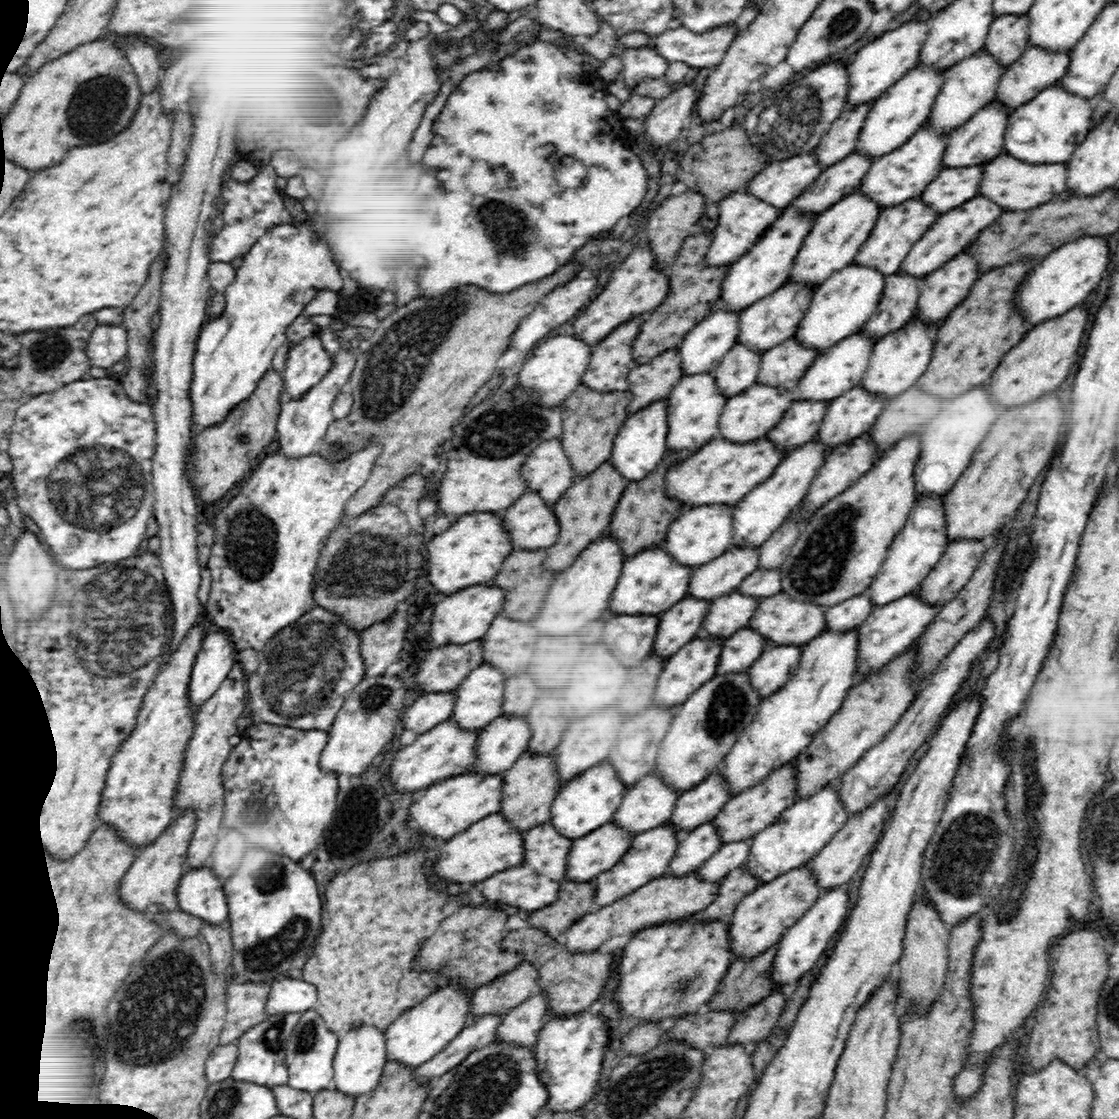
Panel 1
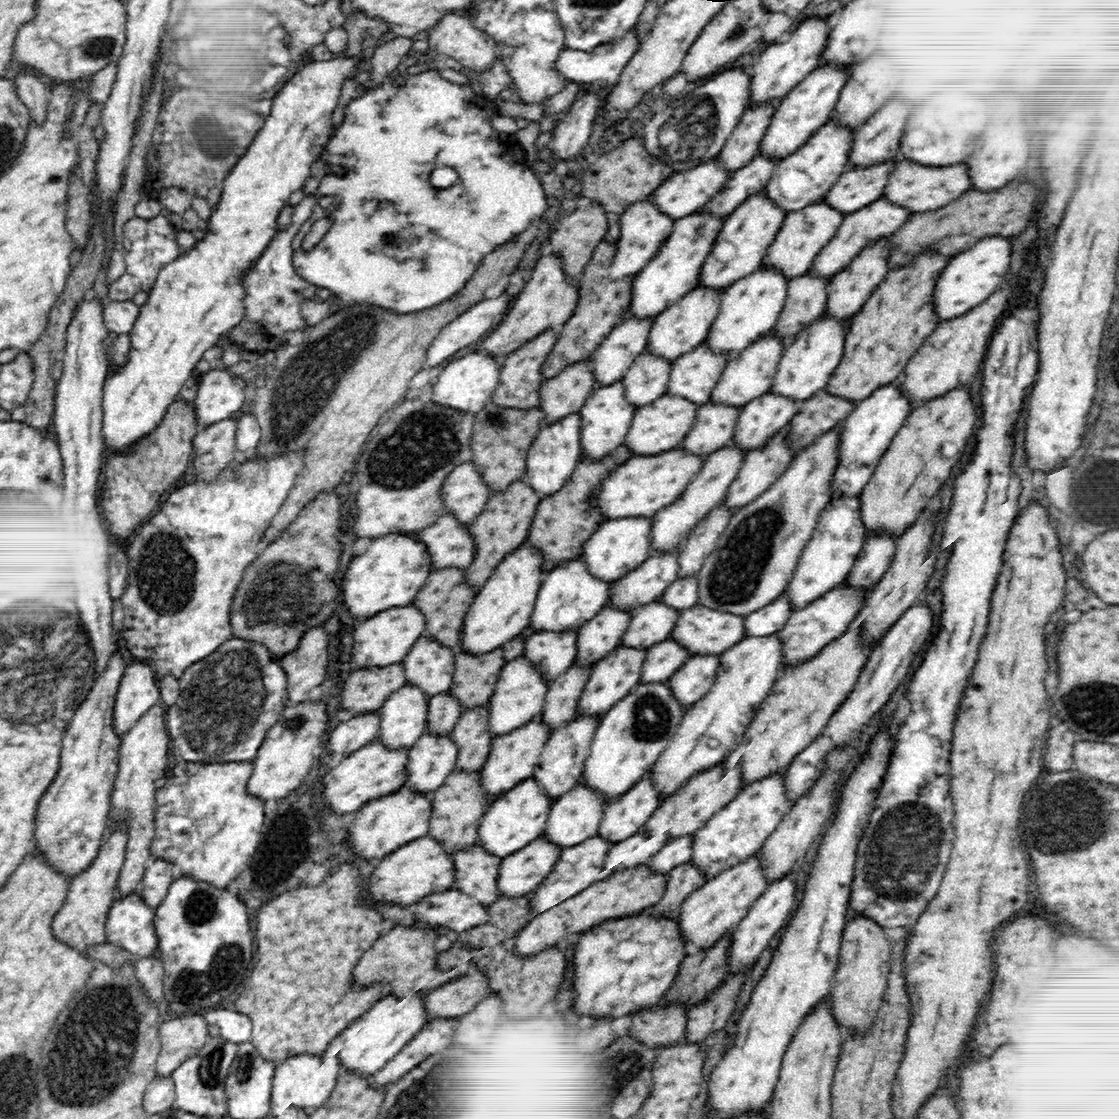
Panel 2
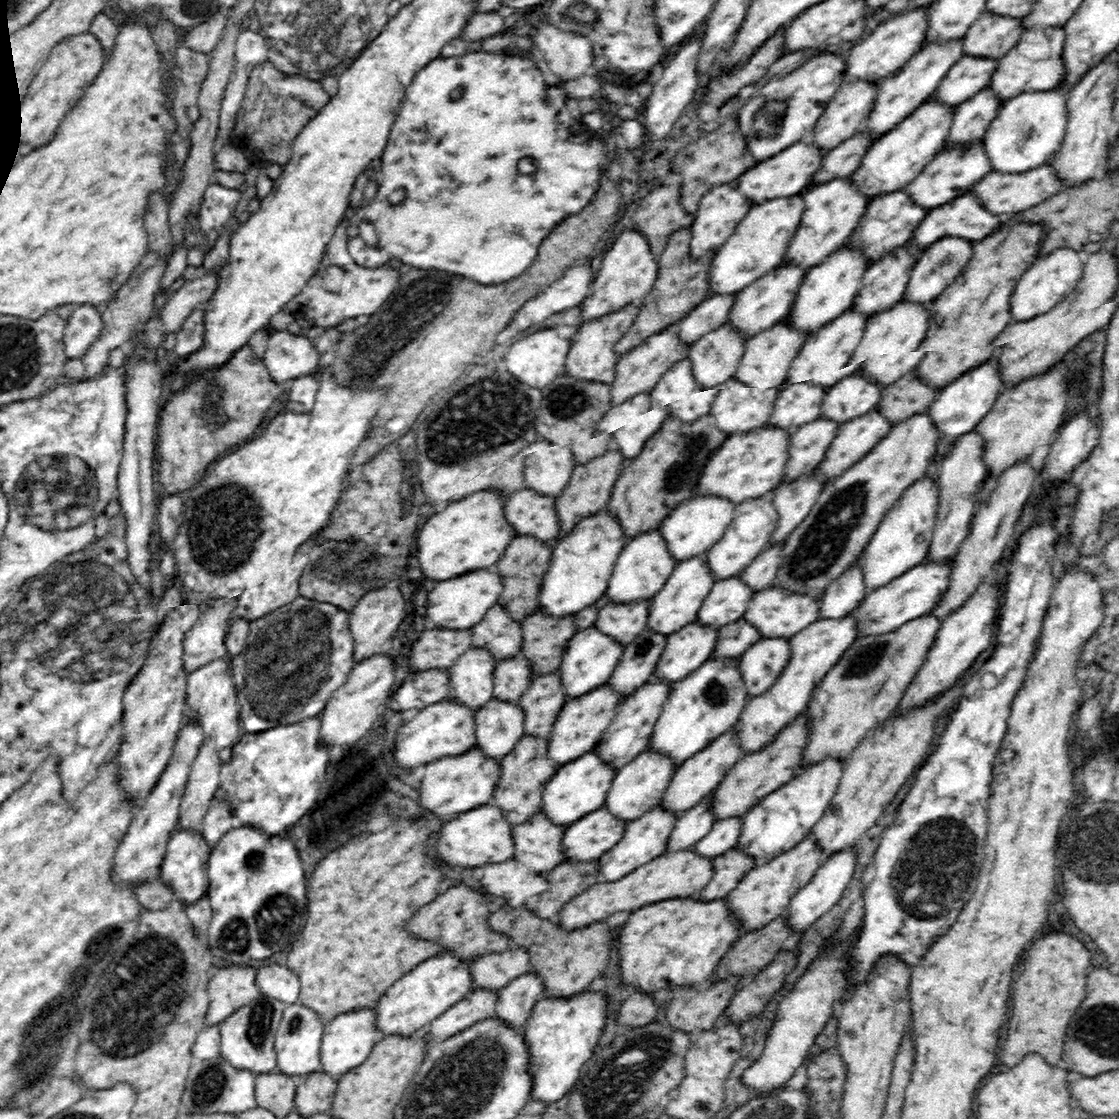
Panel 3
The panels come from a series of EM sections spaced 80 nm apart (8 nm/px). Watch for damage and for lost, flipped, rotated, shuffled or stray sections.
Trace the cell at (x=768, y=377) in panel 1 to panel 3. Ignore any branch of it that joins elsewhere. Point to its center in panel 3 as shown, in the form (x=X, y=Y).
(x=767, y=361)

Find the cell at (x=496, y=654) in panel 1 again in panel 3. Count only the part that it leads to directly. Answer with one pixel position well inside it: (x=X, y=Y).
(x=500, y=633)

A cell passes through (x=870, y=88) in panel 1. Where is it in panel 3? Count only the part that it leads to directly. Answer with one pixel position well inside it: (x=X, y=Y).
(x=891, y=45)

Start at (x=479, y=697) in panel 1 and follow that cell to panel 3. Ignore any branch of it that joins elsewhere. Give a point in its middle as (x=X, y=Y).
(x=472, y=679)

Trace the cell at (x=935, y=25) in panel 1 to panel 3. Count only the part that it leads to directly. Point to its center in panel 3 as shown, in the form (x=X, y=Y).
(x=956, y=10)

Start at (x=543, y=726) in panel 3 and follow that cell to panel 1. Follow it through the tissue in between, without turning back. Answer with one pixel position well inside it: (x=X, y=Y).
(x=544, y=717)

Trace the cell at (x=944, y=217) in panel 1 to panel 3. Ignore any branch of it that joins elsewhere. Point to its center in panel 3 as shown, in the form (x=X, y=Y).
(x=963, y=217)

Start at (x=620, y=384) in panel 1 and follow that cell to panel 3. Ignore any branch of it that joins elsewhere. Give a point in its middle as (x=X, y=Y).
(x=594, y=349)

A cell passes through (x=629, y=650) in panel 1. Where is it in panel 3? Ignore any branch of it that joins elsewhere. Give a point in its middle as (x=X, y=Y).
(x=627, y=621)

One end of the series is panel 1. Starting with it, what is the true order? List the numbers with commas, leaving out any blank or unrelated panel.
1, 2, 3

